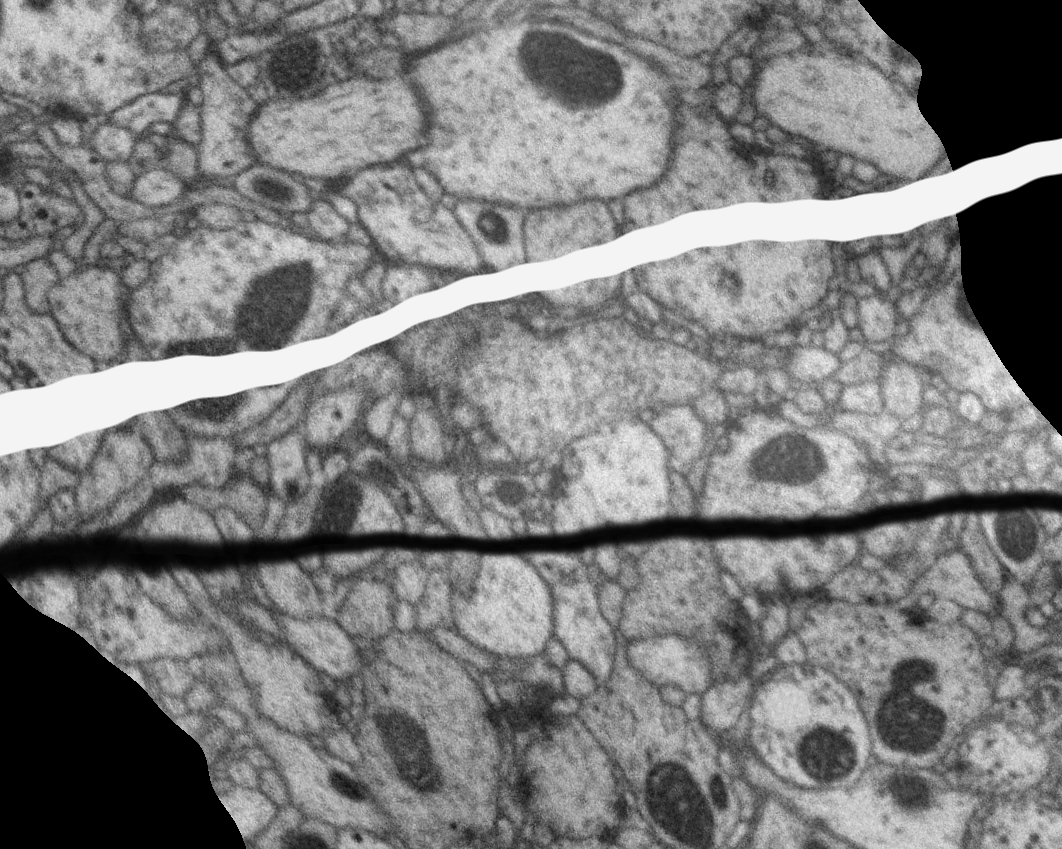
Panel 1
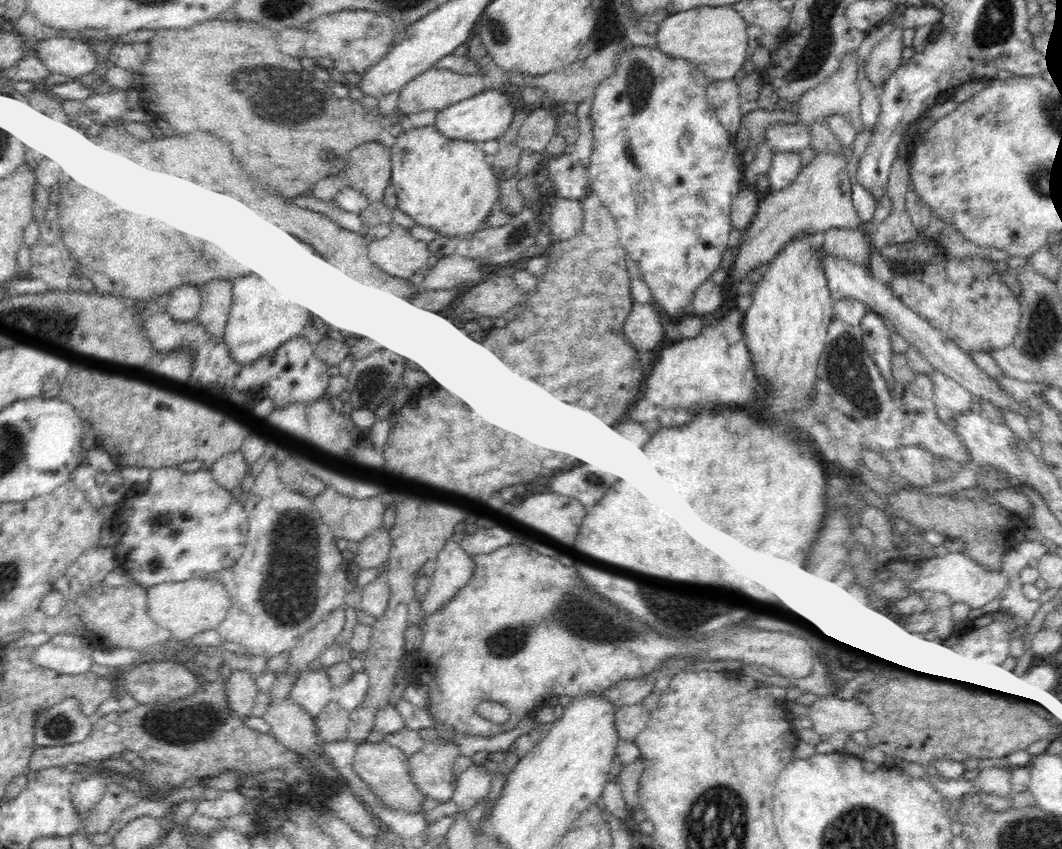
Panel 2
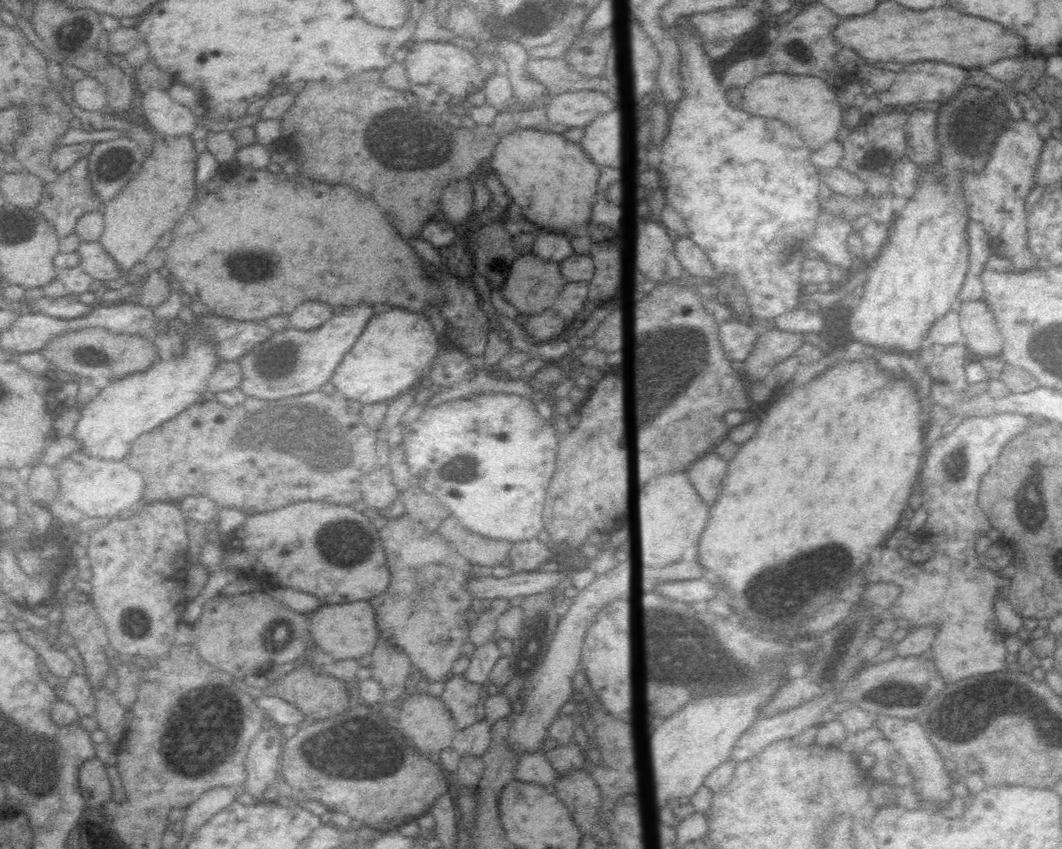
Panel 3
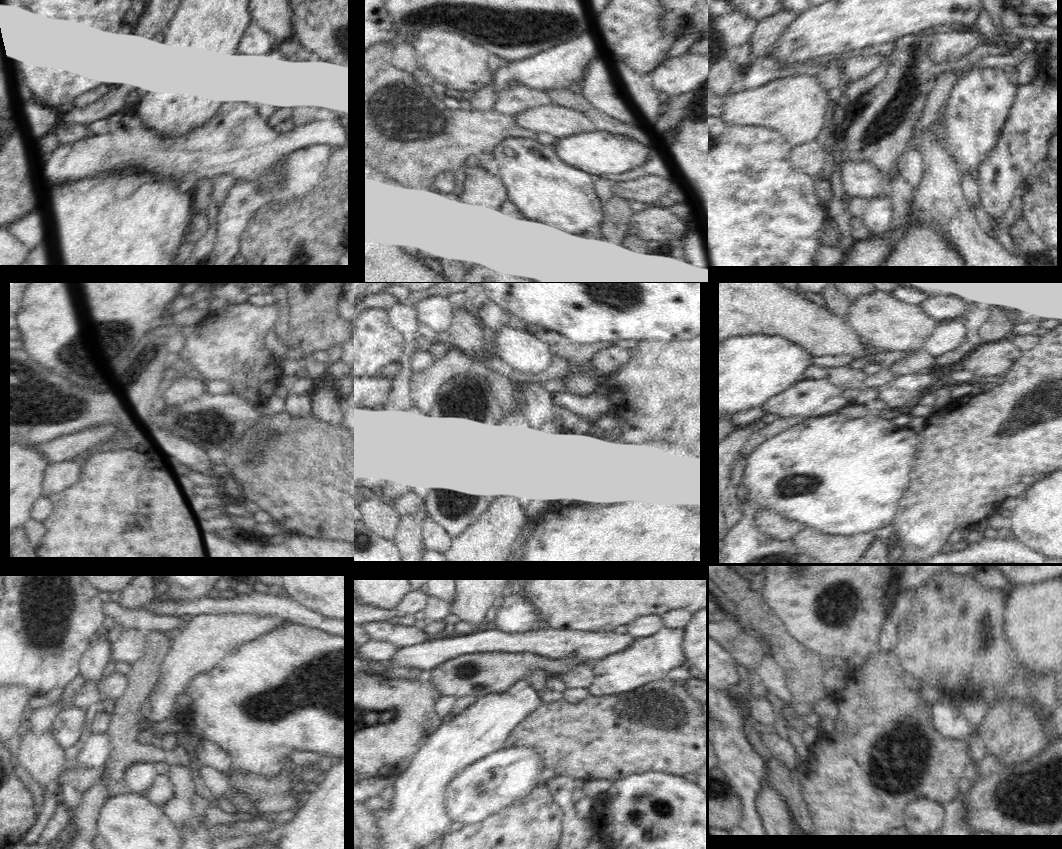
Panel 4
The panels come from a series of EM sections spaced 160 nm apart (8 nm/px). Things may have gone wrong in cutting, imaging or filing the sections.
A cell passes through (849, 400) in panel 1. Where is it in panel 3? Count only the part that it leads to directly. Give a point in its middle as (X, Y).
(460, 697)

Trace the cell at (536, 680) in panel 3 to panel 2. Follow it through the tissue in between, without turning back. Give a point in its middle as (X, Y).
(455, 570)

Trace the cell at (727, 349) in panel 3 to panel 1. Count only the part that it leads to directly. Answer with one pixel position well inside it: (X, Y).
(406, 283)

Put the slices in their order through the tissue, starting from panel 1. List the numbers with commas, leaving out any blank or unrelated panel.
1, 2, 4, 3

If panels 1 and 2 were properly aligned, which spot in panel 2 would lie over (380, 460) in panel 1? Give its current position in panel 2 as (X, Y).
(501, 257)

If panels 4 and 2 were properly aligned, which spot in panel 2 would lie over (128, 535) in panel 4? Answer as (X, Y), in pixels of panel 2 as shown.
(714, 767)

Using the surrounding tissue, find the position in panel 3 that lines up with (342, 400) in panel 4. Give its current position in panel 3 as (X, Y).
(1057, 667)

